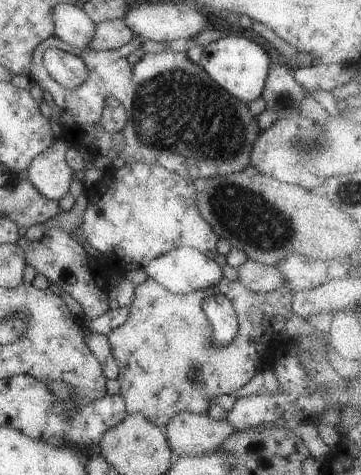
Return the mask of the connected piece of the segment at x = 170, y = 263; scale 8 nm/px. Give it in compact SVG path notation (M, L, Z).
M185 246L155 258L144 274L174 294L188 294L214 286L223 278L220 265Z

